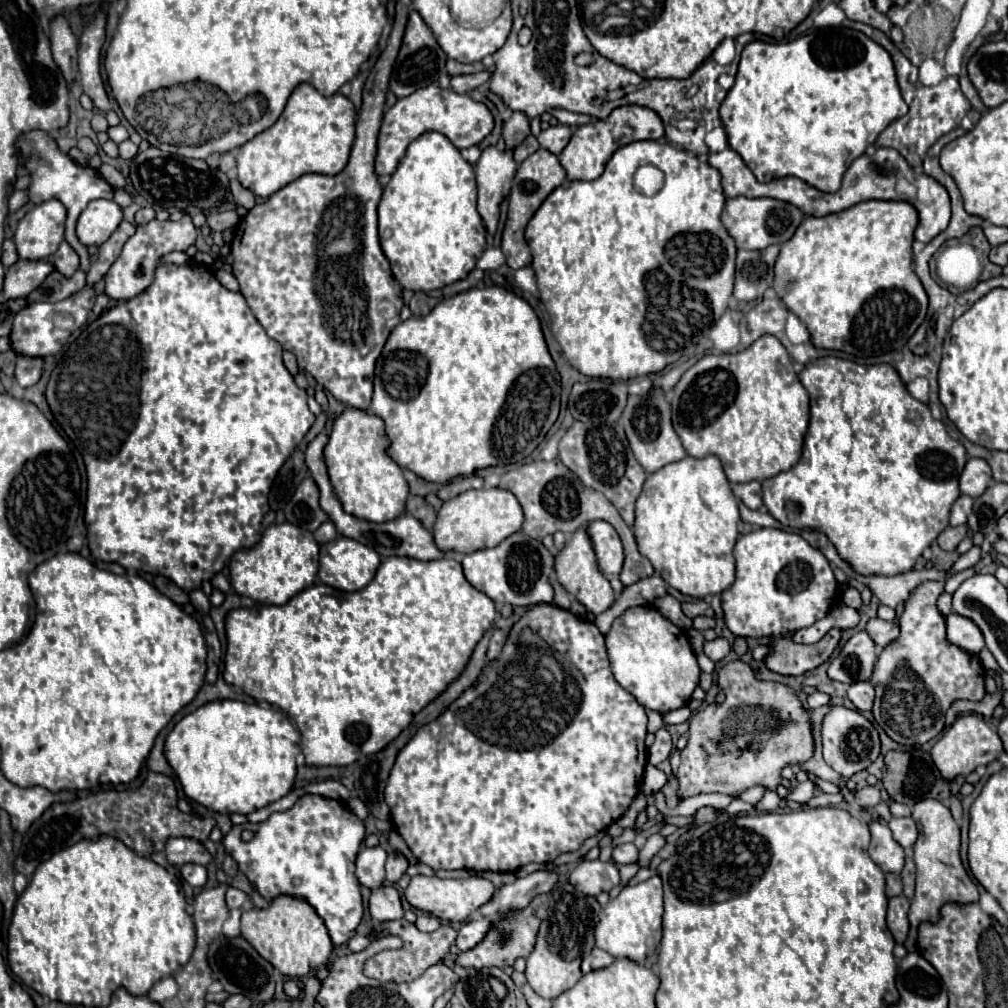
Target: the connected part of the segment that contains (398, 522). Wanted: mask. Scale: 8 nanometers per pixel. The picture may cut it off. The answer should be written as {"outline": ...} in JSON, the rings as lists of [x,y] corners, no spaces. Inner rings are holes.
{"outline":[[[320,433],[306,449],[306,465],[310,469],[310,475],[314,477],[318,489],[320,489],[320,505],[322,509],[330,515],[330,519],[336,523],[338,527],[338,533],[346,533],[346,537],[354,537],[356,541],[362,541],[364,545],[370,545],[380,557],[390,557],[390,555],[400,555],[400,557],[412,557],[412,559],[420,559],[420,561],[432,561],[432,559],[440,559],[444,555],[450,555],[450,553],[444,553],[442,549],[436,547],[434,543],[434,537],[432,537],[432,531],[428,531],[422,521],[418,521],[416,517],[404,513],[392,521],[386,521],[386,523],[368,523],[368,521],[362,521],[362,519],[356,519],[354,515],[348,515],[342,511],[342,505],[340,501],[336,499],[334,491],[332,491],[332,485],[330,485],[330,479],[328,479],[328,473],[326,473],[326,463],[324,463],[324,447],[328,443],[328,435],[326,433]]]}

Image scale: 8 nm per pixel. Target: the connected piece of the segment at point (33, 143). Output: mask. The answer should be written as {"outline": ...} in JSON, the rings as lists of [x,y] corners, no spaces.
{"outline":[[[30,131],[28,135],[24,135],[18,141],[18,155],[22,159],[28,157],[28,149],[30,149],[30,173],[32,173],[30,201],[32,203],[40,203],[40,201],[48,201],[48,199],[58,199],[66,207],[66,211],[68,211],[66,239],[72,245],[72,249],[78,253],[80,260],[79,269],[87,273],[90,268],[90,255],[87,247],[84,247],[78,241],[78,237],[76,237],[76,221],[78,221],[78,215],[86,209],[86,205],[92,199],[100,199],[100,197],[110,199],[114,189],[108,185],[108,181],[104,181],[100,175],[96,175],[96,171],[92,167],[80,167],[66,153],[60,153],[60,149],[56,147],[54,139],[48,133]]]}

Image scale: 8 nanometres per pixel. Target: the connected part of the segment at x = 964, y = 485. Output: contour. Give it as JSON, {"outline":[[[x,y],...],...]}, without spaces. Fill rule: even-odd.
{"outline":[[[968,459],[964,473],[960,475],[960,491],[970,497],[980,497],[992,483],[990,465],[984,459]]]}

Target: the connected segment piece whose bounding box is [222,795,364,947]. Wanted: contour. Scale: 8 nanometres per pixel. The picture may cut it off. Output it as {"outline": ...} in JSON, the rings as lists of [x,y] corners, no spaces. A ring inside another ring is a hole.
{"outline":[[[302,795],[292,809],[284,813],[270,813],[270,817],[262,823],[234,825],[222,843],[226,853],[230,853],[236,859],[240,871],[246,873],[250,883],[258,887],[264,899],[272,901],[278,895],[304,897],[316,909],[316,913],[324,919],[334,947],[340,947],[356,931],[364,913],[360,883],[354,875],[354,861],[356,861],[362,839],[364,839],[364,823],[352,811],[348,811],[342,803],[322,795]],[[244,829],[250,829],[254,833],[254,839],[248,843],[240,839],[240,833]]]}

